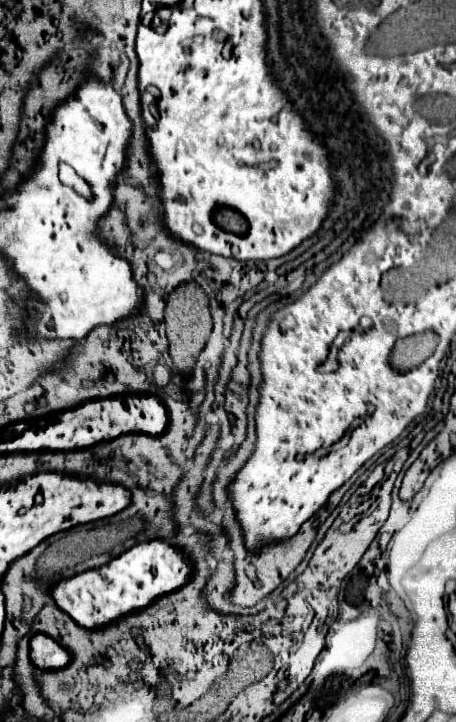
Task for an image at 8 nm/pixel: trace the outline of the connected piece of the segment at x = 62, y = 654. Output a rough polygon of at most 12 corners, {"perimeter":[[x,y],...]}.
{"perimeter":[[41,633],[30,639],[30,658],[41,670],[71,661],[65,648]]}

